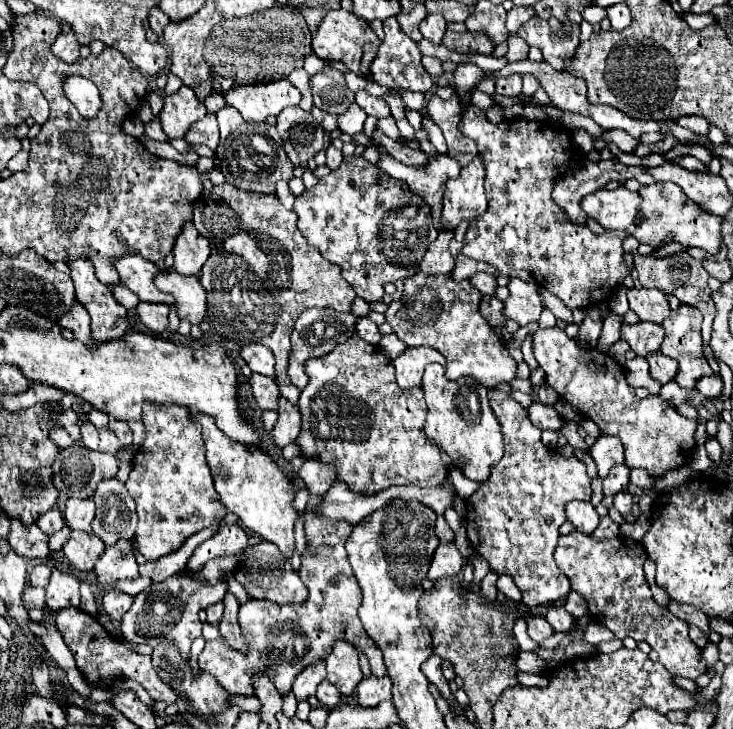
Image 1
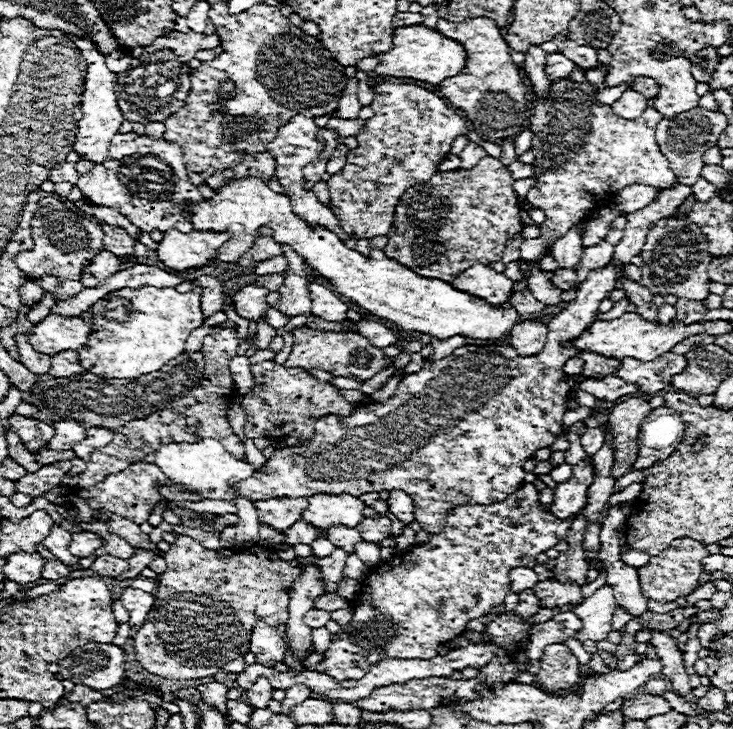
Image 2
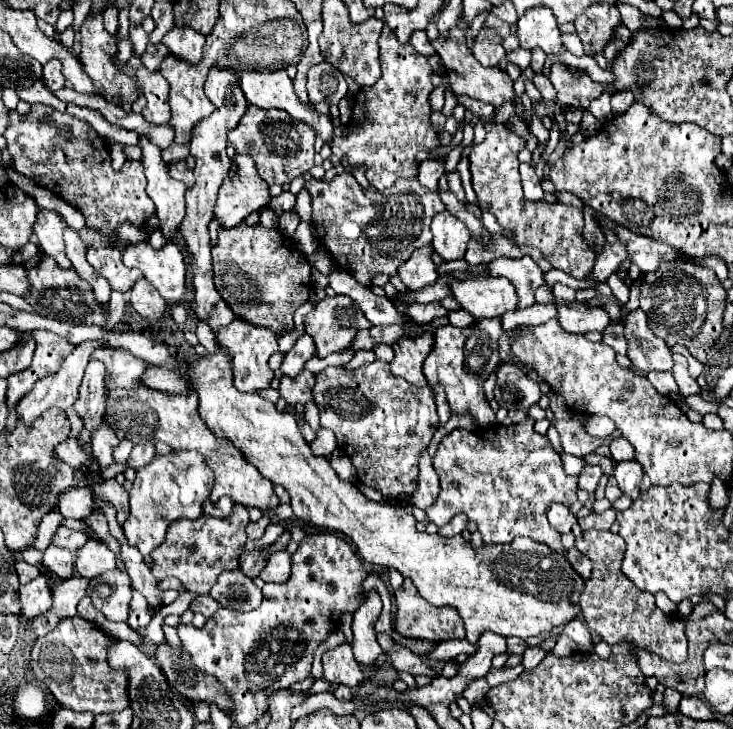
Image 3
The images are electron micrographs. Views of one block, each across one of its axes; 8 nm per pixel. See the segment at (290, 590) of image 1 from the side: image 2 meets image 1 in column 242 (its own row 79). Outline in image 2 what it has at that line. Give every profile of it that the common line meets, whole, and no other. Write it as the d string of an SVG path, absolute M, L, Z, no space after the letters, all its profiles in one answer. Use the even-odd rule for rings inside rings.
M576 66L568 78L554 80L546 98L534 104L530 116L530 130L534 132L530 150L534 154L532 166L538 182L530 188L526 200L546 212L546 222L538 238L522 240L520 256L524 260L550 256L552 244L576 224L584 236L586 220L598 208L612 204L618 190L630 184L666 190L678 182L654 136L664 116L654 108L646 108L636 120L624 120L612 112L612 106L596 102L596 90L598 86L586 82L586 70Z

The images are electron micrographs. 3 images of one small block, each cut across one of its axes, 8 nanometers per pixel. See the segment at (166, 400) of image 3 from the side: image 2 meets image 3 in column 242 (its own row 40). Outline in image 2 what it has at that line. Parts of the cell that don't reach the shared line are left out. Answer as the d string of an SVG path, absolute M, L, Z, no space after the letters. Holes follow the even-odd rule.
M438 18L436 30L452 40L460 42L466 48L468 62L458 76L446 78L440 82L440 92L444 98L458 110L464 110L468 120L474 124L474 130L486 140L512 138L522 128L528 126L530 112L526 110L530 100L530 86L526 78L520 74L520 68L508 54L508 44L496 26L489 18L467 18L464 22L448 22L446 18ZM506 94L506 96L496 96ZM518 108L518 110L516 110Z

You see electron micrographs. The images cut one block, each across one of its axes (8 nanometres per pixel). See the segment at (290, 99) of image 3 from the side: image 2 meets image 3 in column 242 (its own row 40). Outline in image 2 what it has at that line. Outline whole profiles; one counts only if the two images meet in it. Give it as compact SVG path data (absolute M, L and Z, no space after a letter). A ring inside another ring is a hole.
M68 34L68 40L76 44L76 48L82 52L88 70L86 70L86 82L84 82L84 92L82 92L82 118L78 120L78 134L72 144L72 150L80 156L88 156L88 160L102 164L108 160L108 146L114 134L118 134L118 128L122 124L122 112L116 102L116 80L118 74L110 72L106 66L106 56L96 48L96 44L90 38L80 38L74 34Z

